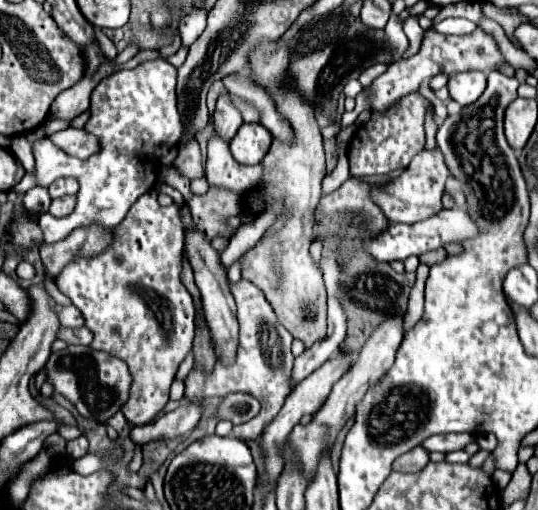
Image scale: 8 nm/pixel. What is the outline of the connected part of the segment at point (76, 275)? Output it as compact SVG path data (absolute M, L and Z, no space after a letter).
M157 190L145 192L133 208L129 208L125 220L113 228L113 242L99 254L85 258L75 256L55 278L57 288L73 302L85 318L85 326L93 332L91 350L103 350L123 360L133 376L129 388L129 400L121 406L125 418L143 426L153 420L169 400L169 386L177 374L179 364L187 358L193 346L195 334L195 306L193 298L181 282L181 252L183 252L183 222L177 204L159 206Z

